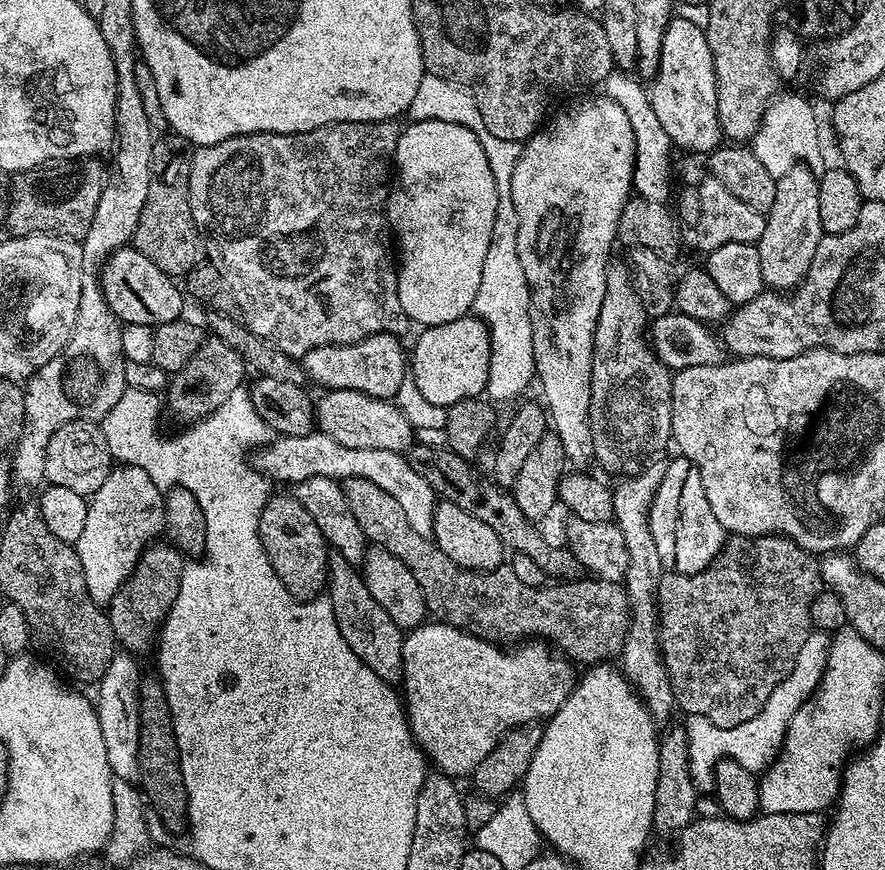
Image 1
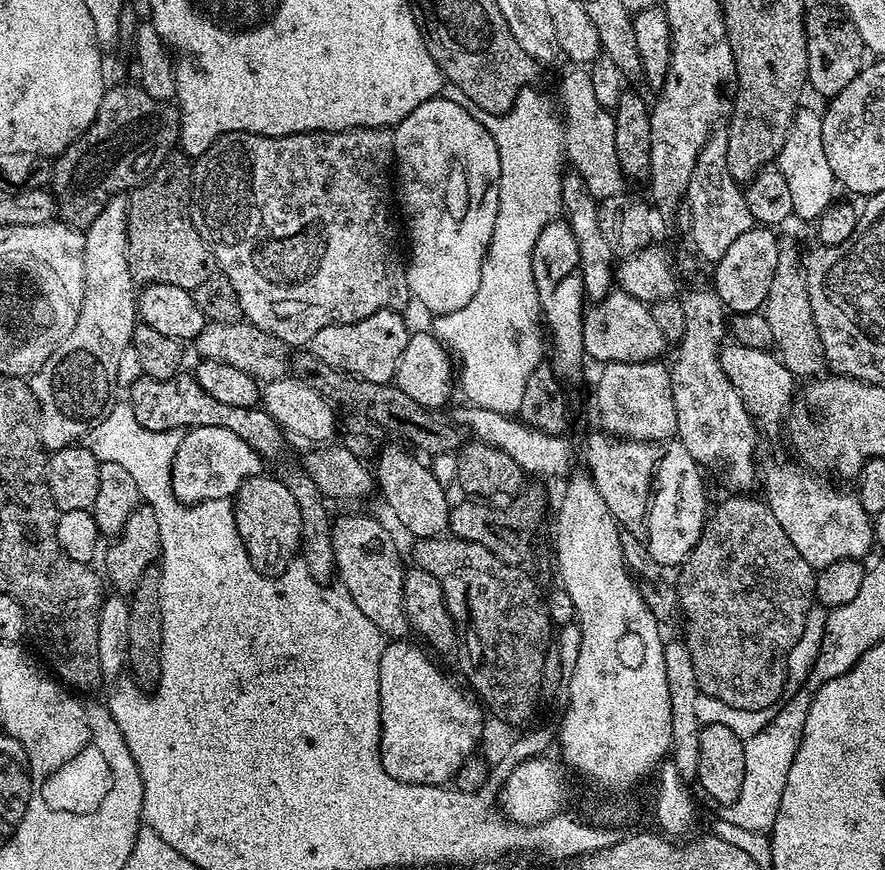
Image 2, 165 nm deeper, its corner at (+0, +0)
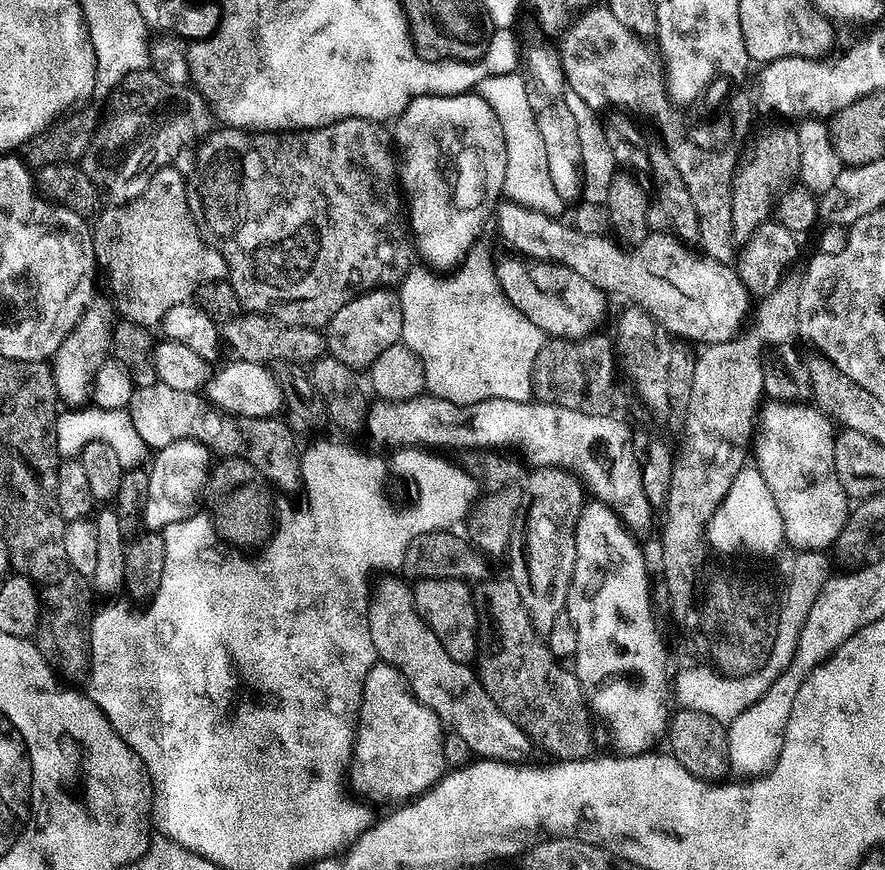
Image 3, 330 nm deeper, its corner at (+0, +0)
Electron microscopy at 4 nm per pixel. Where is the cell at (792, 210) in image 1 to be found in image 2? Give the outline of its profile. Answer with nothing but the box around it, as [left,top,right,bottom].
[764,236,827,378]

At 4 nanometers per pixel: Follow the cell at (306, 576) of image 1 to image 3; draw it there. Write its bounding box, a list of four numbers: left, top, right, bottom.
[202,456,270,546]

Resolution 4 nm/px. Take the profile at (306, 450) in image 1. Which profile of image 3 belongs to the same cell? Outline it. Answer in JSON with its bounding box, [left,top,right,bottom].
[138,440,210,532]

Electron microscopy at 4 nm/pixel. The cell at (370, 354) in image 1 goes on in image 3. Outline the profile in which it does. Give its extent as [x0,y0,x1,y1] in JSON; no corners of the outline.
[326,288,402,370]

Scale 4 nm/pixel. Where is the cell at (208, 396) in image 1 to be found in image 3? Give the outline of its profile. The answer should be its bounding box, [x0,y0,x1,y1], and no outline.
[220,314,328,366]

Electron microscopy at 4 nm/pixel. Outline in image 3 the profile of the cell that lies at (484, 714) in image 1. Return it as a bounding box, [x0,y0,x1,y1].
[346,662,446,806]

